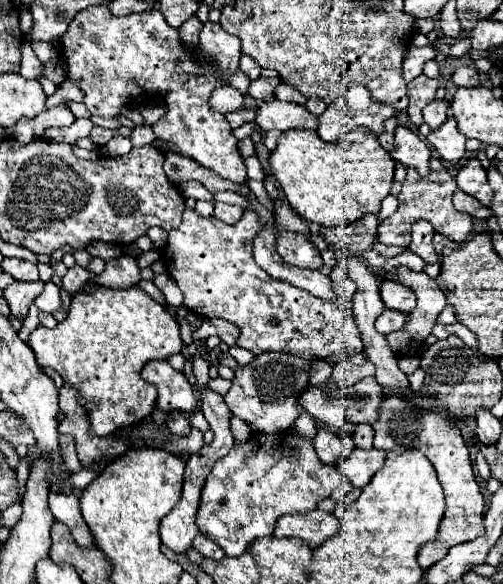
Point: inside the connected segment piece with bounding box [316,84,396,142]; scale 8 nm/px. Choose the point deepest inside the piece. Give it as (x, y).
(353, 108)

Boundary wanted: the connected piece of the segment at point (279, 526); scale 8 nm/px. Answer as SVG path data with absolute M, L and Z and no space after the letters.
M312 510L304 514L292 514L282 516L276 522L274 536L278 538L302 538L310 548L320 546L324 540L334 536L338 532L340 524L334 514Z

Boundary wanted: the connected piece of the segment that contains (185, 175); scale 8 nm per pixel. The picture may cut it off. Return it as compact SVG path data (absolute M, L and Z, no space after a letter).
M166 154L164 172L170 178L170 182L174 182L174 184L196 180L202 186L206 186L210 192L216 192L216 190L232 190L238 194L250 192L250 188L246 184L236 186L234 182L228 182L226 178L218 178L218 174L214 174L212 170L206 170L202 164L190 160L186 156L178 156L178 154Z

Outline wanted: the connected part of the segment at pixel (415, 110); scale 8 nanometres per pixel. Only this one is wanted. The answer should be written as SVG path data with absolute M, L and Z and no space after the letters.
M420 74L418 78L414 78L408 84L408 100L410 100L410 106L408 106L406 112L408 112L410 120L412 120L412 124L420 126L424 122L422 120L422 108L434 100L436 90L438 90L438 80L426 78L424 74Z

